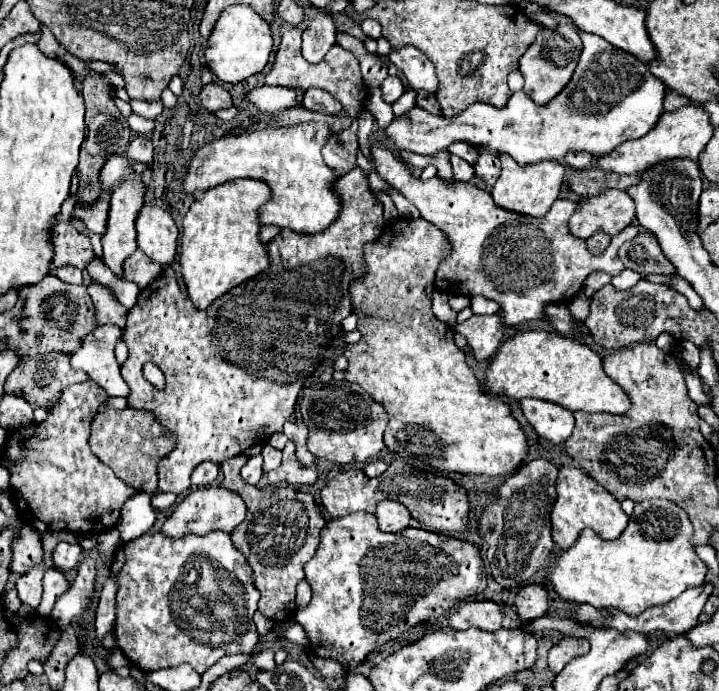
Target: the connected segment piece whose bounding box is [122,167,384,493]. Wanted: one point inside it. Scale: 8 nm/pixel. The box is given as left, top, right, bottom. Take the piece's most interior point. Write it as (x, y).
(234, 371)

